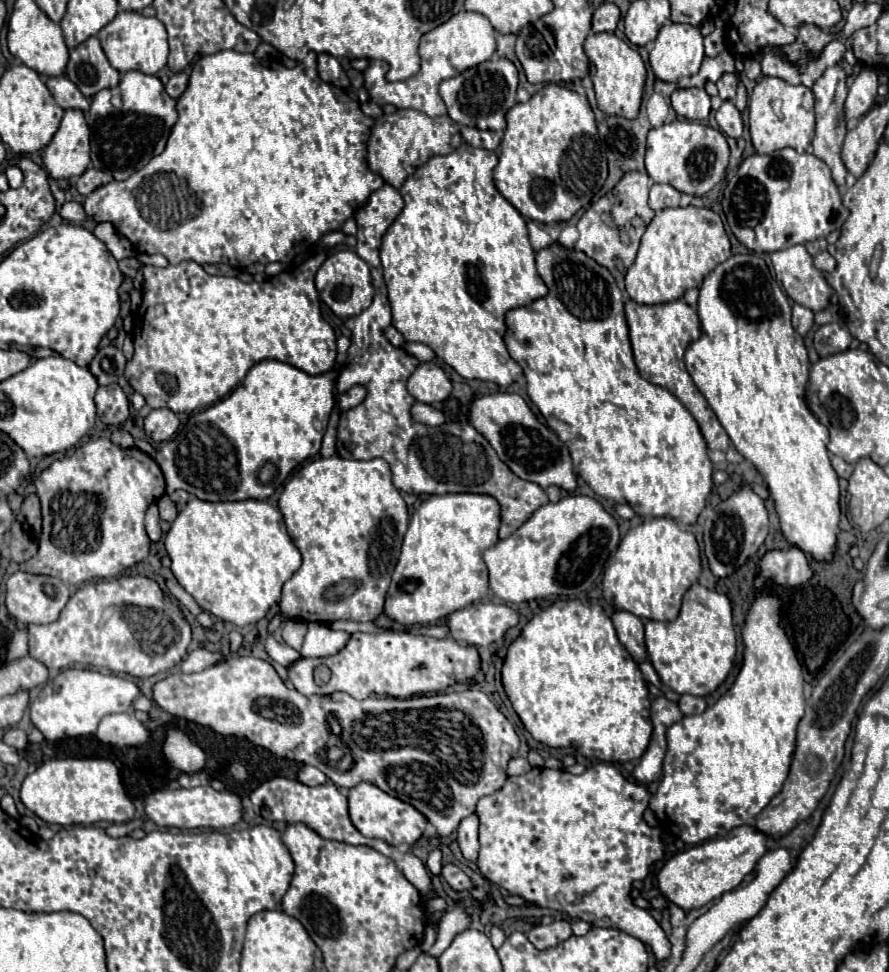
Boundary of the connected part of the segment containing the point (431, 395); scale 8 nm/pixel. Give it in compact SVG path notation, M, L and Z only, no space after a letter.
M421 363L407 381L409 393L421 403L443 403L453 385L445 371L435 363Z

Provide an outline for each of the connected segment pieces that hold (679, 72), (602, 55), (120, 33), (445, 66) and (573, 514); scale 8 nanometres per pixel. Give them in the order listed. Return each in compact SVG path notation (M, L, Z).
M665 23L655 39L655 45L649 53L649 63L657 79L677 83L681 77L691 77L699 71L701 63L705 59L703 53L703 35L693 25L681 25L681 23Z
M591 33L585 41L585 53L591 61L591 79L595 85L599 109L607 115L629 117L629 119L637 117L647 79L647 69L637 49L627 45L615 33Z
M119 11L117 17L101 29L97 35L99 41L103 43L103 51L111 65L119 73L127 73L131 69L155 75L167 65L167 55L169 55L169 45L167 45L167 31L165 25L157 17L145 17L137 11Z
M461 11L453 15L449 21L439 25L437 29L425 33L419 43L419 55L421 55L421 71L405 81L387 81L389 63L387 61L371 61L365 69L365 89L369 91L371 99L377 105L395 105L399 109L417 109L427 113L429 117L445 115L445 103L439 95L439 83L455 77L483 61L489 61L497 49L495 43L495 29L489 25L489 19L481 13Z
M567 495L559 503L547 503L537 509L511 537L495 543L483 553L485 565L489 569L489 589L505 603L523 603L531 599L541 599L549 595L577 597L585 593L603 573L607 559L615 553L619 545L617 521L591 497Z

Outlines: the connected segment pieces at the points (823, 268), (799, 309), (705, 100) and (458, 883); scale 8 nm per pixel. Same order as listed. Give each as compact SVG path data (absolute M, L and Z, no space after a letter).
M821 251L819 255L815 255L815 267L821 273L831 273L836 267L836 261L829 255L829 251Z
M793 305L793 327L797 329L797 333L805 335L811 327L813 327L813 311L803 307L803 305Z
M677 89L671 95L671 105L681 117L705 119L711 111L711 97L705 89Z
M443 865L441 875L445 877L445 881L447 881L455 891L463 891L463 889L471 889L471 887L473 887L471 881L469 881L469 877L467 877L461 869L457 869L457 865Z

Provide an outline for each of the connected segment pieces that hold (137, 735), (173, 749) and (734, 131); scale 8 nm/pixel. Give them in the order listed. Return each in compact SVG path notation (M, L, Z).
M117 713L101 719L95 737L115 747L131 747L149 741L151 731L133 713Z
M175 727L167 729L167 739L163 745L163 753L173 767L185 773L195 773L205 767L205 753L201 747L193 745L185 733Z
M725 101L721 105L721 109L717 111L715 115L721 131L727 135L727 137L733 137L733 139L739 139L743 135L743 119L741 119L741 113L737 111L737 107L731 103L731 101Z

